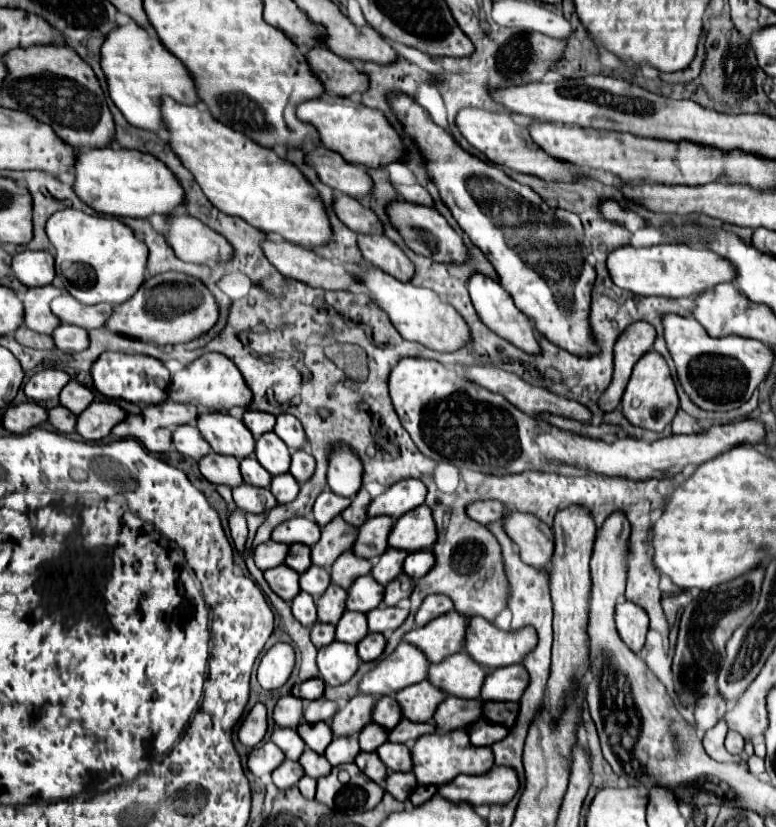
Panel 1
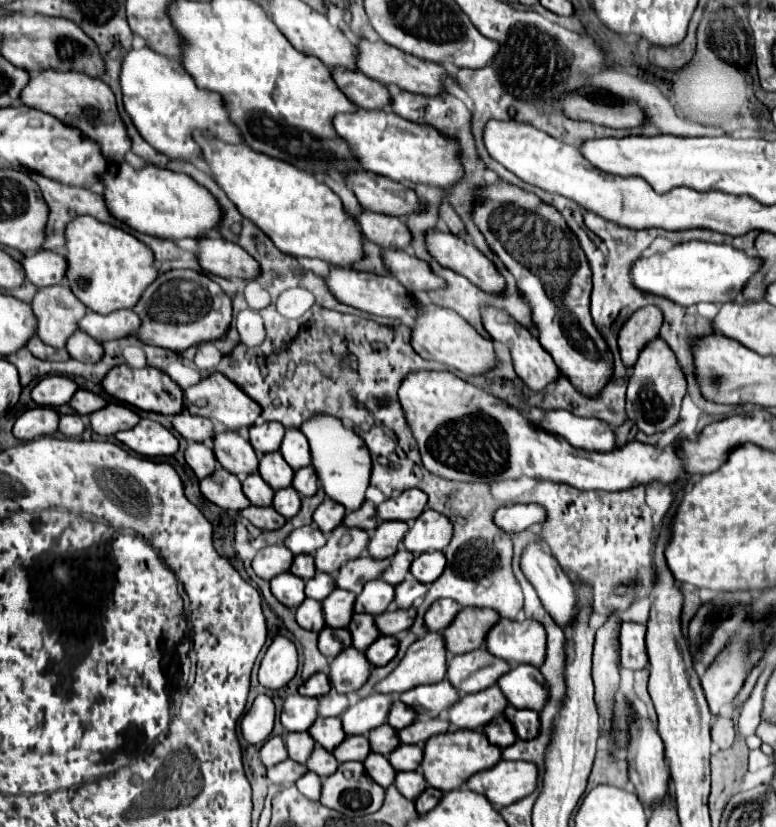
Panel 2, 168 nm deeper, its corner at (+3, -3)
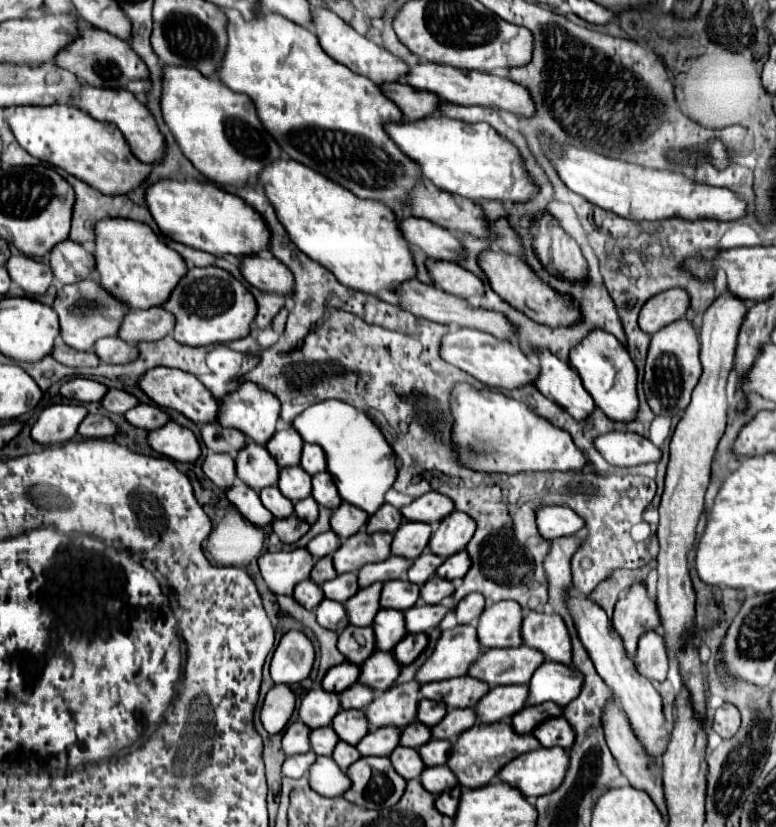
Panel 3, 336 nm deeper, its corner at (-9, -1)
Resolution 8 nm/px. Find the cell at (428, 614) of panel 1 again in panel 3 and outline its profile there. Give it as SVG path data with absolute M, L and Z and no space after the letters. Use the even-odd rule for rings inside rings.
M469 594L469 596L465 596L455 606L457 622L459 624L471 624L471 622L475 622L475 618L481 614L483 608L485 608L485 598L481 598L481 594Z

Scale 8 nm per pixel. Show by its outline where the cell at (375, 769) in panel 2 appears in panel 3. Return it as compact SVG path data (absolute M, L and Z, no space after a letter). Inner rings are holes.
M397 746L391 756L389 756L395 772L405 778L405 780L413 780L421 774L421 770L425 768L425 764L421 762L417 750L413 748L405 748L405 746Z

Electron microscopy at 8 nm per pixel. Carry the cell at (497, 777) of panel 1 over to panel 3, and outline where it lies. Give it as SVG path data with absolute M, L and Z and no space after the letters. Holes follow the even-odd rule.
M537 748L503 766L497 778L517 788L527 798L543 796L561 786L567 764L569 756L563 748Z

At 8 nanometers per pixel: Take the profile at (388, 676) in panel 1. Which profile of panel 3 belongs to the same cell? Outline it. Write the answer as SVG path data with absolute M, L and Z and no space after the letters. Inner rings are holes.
M467 624L443 630L431 656L417 670L415 680L419 684L427 684L435 680L463 676L479 654L481 654L481 644L477 642L475 626Z

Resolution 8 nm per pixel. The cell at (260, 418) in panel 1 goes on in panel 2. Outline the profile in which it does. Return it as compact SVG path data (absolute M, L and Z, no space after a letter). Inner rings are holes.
M261 420L259 424L249 428L249 434L251 434L251 446L255 448L257 454L279 452L281 440L285 436L285 428L283 428L283 424Z

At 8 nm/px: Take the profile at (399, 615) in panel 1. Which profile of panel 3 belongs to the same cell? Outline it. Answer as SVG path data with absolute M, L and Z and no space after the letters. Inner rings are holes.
M415 604L413 608L405 610L405 628L407 632L429 632L431 628L435 628L443 616L449 612L449 608L445 606L431 606L431 604Z

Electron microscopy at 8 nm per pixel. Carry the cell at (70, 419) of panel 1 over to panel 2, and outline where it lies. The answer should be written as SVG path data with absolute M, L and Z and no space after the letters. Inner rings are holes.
M77 414L61 416L59 432L61 432L63 436L81 436L81 434L85 432L85 422L83 422L81 416L77 416Z

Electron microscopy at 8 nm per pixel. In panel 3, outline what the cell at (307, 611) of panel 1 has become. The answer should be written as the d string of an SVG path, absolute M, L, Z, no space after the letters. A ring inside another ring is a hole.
M327 598L321 600L321 604L315 608L315 616L323 628L333 630L333 632L341 632L347 626L345 606L335 600L327 600Z

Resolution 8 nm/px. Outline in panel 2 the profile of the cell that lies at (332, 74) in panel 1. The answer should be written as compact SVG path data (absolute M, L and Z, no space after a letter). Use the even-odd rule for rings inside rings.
M335 68L333 78L345 96L359 108L385 110L389 106L389 90L385 84L371 80L363 72L349 72L345 68Z

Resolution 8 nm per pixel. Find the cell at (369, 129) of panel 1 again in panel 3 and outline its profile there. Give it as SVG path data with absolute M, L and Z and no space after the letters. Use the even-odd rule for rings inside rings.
M431 116L413 122L387 122L385 132L397 148L419 166L421 176L445 192L469 200L493 198L501 202L525 202L537 194L537 188L529 182L523 170L517 150L507 140L499 138L489 124L469 124Z

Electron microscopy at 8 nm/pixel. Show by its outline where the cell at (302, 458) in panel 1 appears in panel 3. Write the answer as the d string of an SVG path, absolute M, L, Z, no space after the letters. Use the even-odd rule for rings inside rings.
M327 470L313 476L311 496L319 502L319 506L325 506L325 508L335 510L341 504L341 496L337 494L337 486L333 486L333 478L329 478Z

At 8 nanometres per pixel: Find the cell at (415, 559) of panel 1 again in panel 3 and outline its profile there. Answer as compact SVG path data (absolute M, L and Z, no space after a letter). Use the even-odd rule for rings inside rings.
M457 552L443 560L443 564L437 568L437 576L445 580L455 580L455 578L463 578L467 570L469 570L469 554Z

